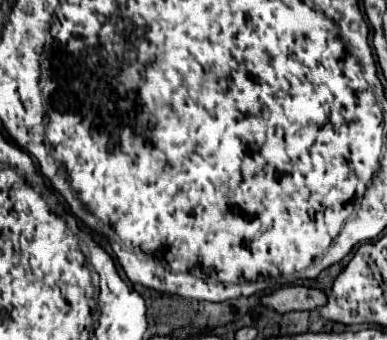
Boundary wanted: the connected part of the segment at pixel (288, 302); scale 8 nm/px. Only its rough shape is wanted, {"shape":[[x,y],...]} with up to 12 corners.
{"shape":[[282,287],[260,299],[278,313],[310,311],[326,303],[320,289]]}

